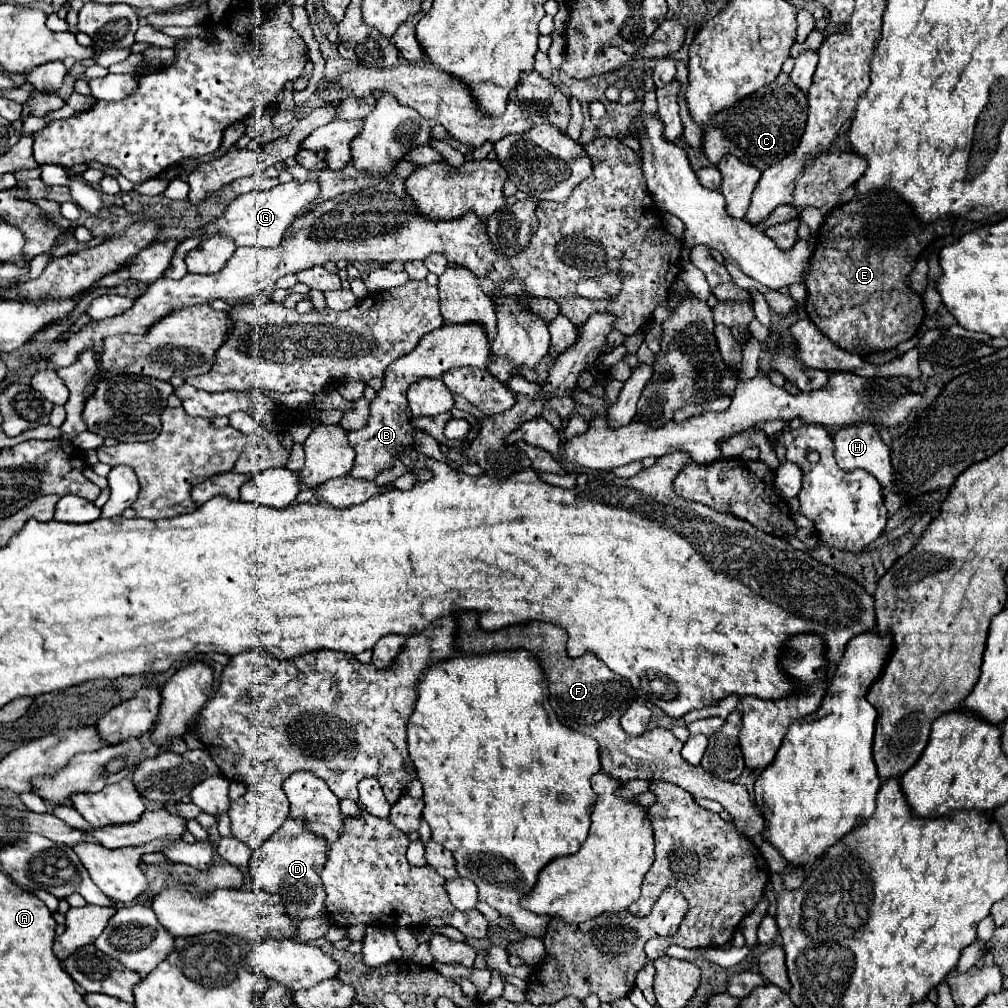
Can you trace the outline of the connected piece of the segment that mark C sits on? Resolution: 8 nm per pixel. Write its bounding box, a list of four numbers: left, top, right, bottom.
[702,87,808,171]

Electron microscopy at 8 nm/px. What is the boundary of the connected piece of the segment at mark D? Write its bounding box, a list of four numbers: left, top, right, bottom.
[248,817,328,919]

